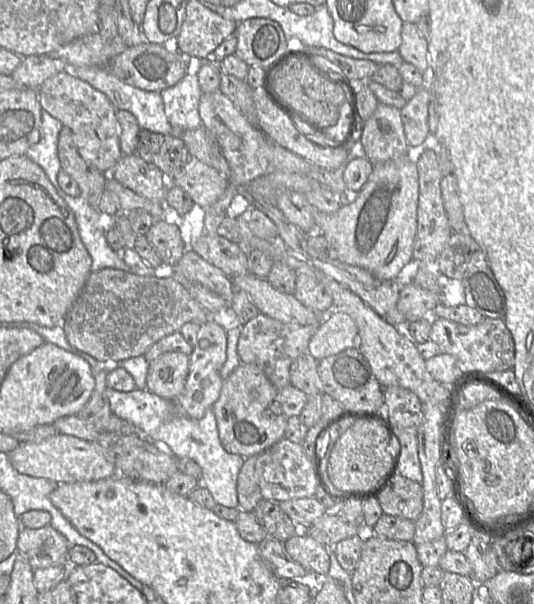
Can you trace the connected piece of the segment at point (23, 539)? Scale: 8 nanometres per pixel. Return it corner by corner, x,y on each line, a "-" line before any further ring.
50,525
20,530
16,551
25,557
32,568
49,568
65,564
69,543

